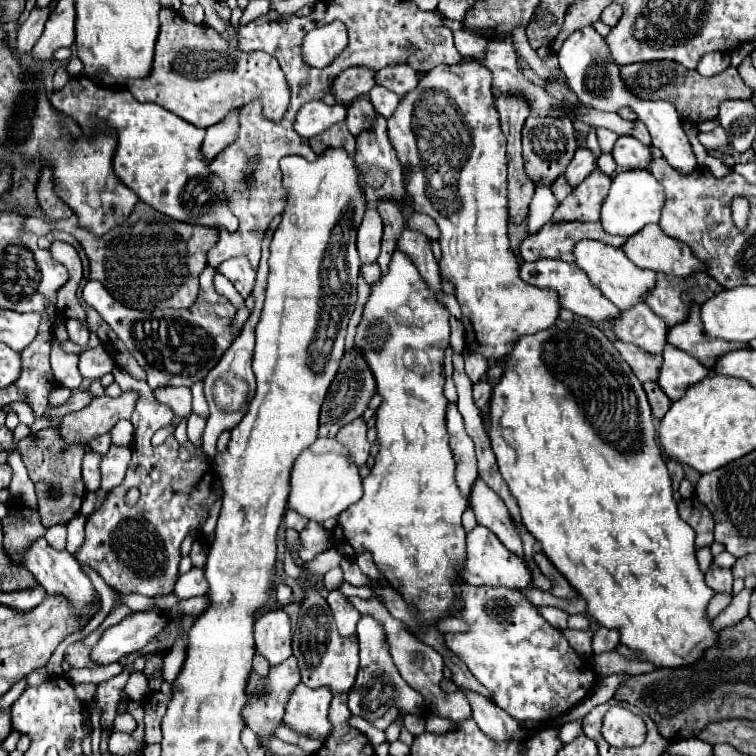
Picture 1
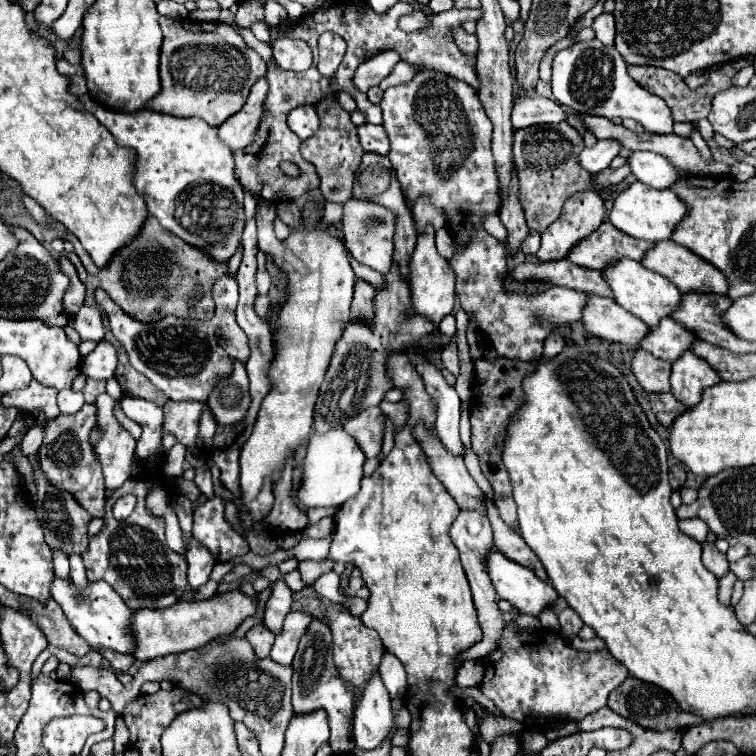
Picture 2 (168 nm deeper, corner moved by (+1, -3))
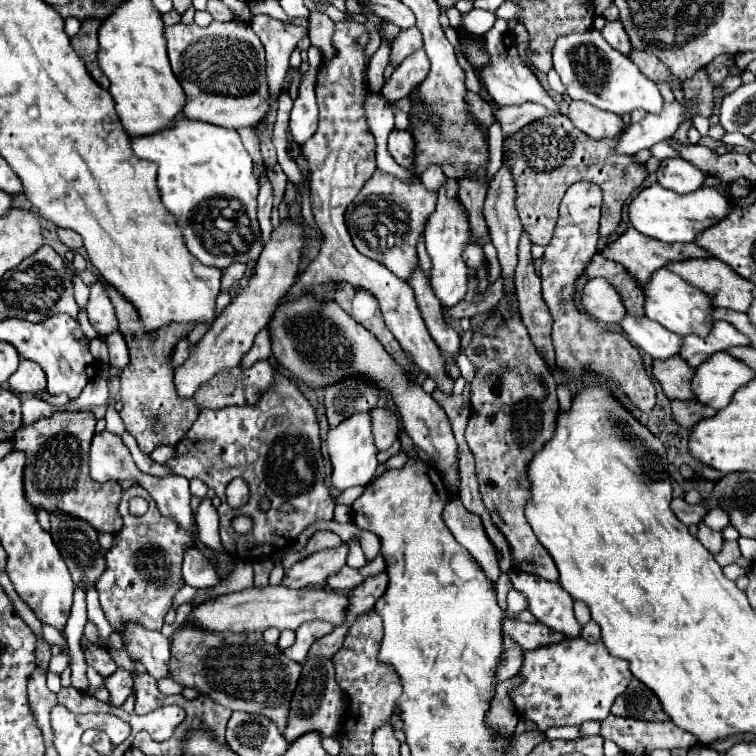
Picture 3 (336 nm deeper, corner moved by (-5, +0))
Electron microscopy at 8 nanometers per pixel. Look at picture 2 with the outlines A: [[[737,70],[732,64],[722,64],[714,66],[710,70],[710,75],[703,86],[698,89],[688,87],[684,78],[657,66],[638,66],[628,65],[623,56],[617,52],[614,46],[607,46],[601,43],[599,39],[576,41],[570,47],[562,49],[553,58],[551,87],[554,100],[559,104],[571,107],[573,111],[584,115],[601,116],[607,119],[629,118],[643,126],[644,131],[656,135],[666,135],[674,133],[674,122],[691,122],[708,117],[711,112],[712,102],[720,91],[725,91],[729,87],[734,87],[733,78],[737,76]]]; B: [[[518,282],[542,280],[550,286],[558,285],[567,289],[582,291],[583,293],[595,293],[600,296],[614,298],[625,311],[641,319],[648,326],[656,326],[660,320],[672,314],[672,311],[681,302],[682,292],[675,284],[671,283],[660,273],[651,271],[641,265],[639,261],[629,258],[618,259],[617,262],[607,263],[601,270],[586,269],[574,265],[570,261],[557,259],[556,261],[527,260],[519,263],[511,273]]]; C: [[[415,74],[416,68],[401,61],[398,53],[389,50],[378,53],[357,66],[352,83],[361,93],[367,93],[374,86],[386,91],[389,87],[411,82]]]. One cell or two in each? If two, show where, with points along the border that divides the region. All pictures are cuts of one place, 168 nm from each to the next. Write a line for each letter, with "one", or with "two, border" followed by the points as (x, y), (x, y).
A: two, border (628, 65), (626, 67), (628, 74), (639, 85), (656, 94), (664, 101), (674, 121)
B: two, border (600, 270), (599, 274), (608, 284), (613, 297)
C: two, border (399, 59), (390, 73), (378, 86)

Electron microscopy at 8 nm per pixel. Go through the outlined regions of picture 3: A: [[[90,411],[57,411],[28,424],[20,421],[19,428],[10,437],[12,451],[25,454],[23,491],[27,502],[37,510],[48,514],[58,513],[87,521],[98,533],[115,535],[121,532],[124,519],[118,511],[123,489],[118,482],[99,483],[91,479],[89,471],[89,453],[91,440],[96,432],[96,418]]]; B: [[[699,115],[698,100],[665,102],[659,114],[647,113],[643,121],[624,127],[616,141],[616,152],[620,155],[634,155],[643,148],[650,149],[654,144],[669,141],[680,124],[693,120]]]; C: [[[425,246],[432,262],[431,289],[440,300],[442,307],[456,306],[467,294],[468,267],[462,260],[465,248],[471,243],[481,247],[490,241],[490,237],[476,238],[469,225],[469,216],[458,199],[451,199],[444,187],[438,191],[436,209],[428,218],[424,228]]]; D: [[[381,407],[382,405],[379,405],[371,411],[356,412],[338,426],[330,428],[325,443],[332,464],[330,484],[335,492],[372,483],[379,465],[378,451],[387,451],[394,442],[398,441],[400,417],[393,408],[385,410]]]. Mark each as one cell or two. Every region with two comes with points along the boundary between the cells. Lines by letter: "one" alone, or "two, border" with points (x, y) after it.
A: one
B: one
C: one
D: two, border (370, 411), (373, 442), (378, 450)

